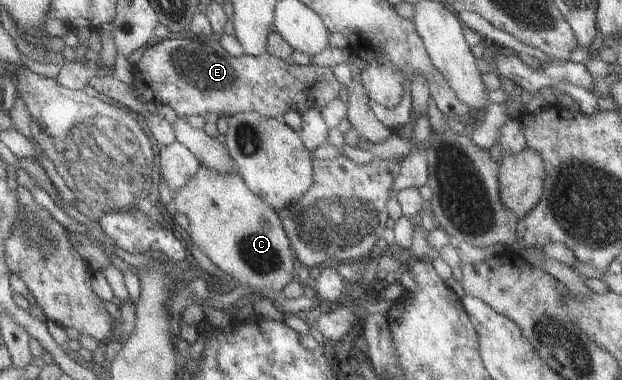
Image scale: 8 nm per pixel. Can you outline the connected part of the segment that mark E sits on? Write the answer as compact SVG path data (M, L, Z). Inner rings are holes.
M191 34L184 38L168 38L144 53L134 66L134 76L133 89L122 84L117 76L103 72L90 85L121 105L141 111L145 117L148 111L157 115L157 105L170 106L178 116L203 116L215 123L213 129L209 129L213 138L220 136L220 121L238 112L256 112L282 120L285 112L297 110L301 115L310 108L321 111L339 97L339 82L331 67L294 65L269 53L247 56L238 52L231 56L216 36L198 39ZM133 97L138 103L133 103Z

